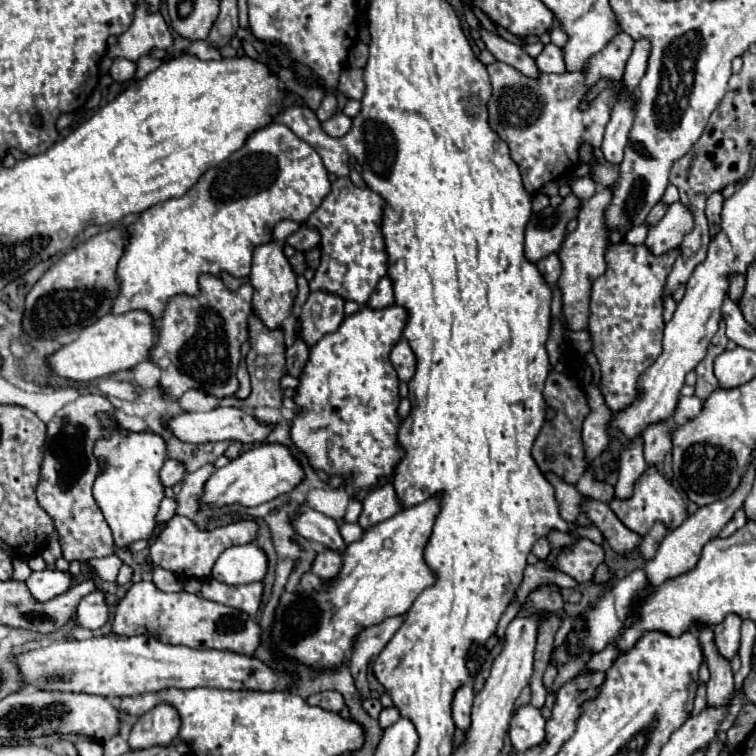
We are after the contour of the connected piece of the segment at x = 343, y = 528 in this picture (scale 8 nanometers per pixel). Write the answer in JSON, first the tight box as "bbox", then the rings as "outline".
{"bbox":[340,523,364,543],"outline":[[[342,523],[340,525],[340,535],[346,543],[354,543],[358,539],[362,539],[364,535],[364,529],[358,525],[358,523]]]}

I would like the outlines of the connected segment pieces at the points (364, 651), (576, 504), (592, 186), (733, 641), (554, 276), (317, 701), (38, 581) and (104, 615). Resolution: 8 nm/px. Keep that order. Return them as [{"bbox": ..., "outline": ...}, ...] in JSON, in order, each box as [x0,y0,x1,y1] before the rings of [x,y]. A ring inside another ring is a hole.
[{"bbox":[350,615,404,697],"outline":[[[396,615],[396,617],[384,619],[382,623],[374,625],[374,627],[366,627],[366,631],[358,633],[358,639],[356,639],[356,643],[352,647],[352,655],[350,655],[350,671],[356,679],[356,687],[362,697],[366,697],[366,693],[368,693],[368,681],[366,681],[368,663],[394,637],[394,631],[398,631],[398,623],[402,623],[402,619],[404,619],[404,615]]]},{"bbox":[548,479,582,523],"outline":[[[550,479],[548,483],[556,491],[562,519],[574,523],[574,519],[578,519],[578,511],[582,511],[582,493],[576,487],[570,487],[570,483],[562,483],[562,479]]]},{"bbox":[572,177,596,199],"outline":[[[576,177],[572,179],[572,191],[580,199],[590,199],[596,193],[596,183],[590,177]]]},{"bbox":[714,613,742,659],"outline":[[[734,613],[726,615],[722,623],[714,625],[714,641],[718,645],[718,651],[726,659],[732,659],[740,647],[740,625],[742,625],[742,619],[740,615],[734,615]]]},{"bbox":[538,253,562,285],"outline":[[[552,253],[552,255],[544,257],[544,259],[540,259],[540,261],[538,261],[538,269],[540,269],[540,273],[544,275],[544,279],[546,279],[550,285],[554,285],[554,283],[558,281],[560,273],[562,273],[562,263],[560,263],[558,253]]]},{"bbox":[306,691,344,711],"outline":[[[320,691],[306,699],[310,705],[318,705],[326,711],[340,711],[344,707],[344,697],[338,691]]]},{"bbox":[26,569,72,601],"outline":[[[44,569],[44,571],[32,573],[26,579],[26,585],[38,601],[48,601],[70,589],[72,575],[68,571],[60,571],[60,569]]]},{"bbox":[76,591,108,629],"outline":[[[94,591],[86,595],[78,609],[76,609],[76,621],[80,627],[86,629],[100,629],[108,621],[108,603],[104,591]]]}]

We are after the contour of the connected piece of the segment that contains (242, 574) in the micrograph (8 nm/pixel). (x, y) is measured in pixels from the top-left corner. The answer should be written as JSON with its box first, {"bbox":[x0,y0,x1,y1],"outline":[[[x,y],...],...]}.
{"bbox":[212,543,268,585],"outline":[[[246,543],[226,549],[212,567],[212,577],[228,585],[246,585],[264,581],[266,571],[268,559],[262,547],[258,543]]]}

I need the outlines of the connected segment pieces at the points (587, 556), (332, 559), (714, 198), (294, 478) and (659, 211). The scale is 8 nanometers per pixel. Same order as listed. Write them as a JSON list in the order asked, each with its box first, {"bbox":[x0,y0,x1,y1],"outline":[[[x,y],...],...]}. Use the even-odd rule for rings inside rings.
[{"bbox":[558,539,604,583],"outline":[[[584,539],[574,547],[574,551],[566,551],[566,555],[558,555],[558,569],[578,583],[586,583],[592,579],[596,567],[604,561],[604,547]]]},{"bbox":[312,551,342,581],"outline":[[[320,551],[312,565],[312,573],[324,581],[334,581],[342,569],[342,555],[336,551]]]},{"bbox":[706,191,724,233],"outline":[[[716,191],[714,195],[710,195],[710,199],[706,201],[706,219],[710,223],[710,233],[718,233],[720,229],[720,211],[722,211],[722,203],[724,197],[720,191]]]},{"bbox":[202,443,304,507],"outline":[[[260,443],[258,447],[248,449],[236,459],[232,459],[226,467],[216,469],[214,475],[206,481],[202,501],[210,505],[218,505],[218,507],[226,503],[240,503],[246,507],[254,507],[282,493],[290,493],[302,481],[304,481],[304,469],[298,463],[298,459],[292,457],[290,447],[282,443]]]},{"bbox":[646,201,668,227],"outline":[[[658,201],[658,203],[650,209],[650,215],[646,217],[646,223],[648,223],[650,227],[654,227],[654,225],[662,219],[662,215],[666,213],[666,209],[668,209],[668,205],[666,205],[664,201]]]}]

